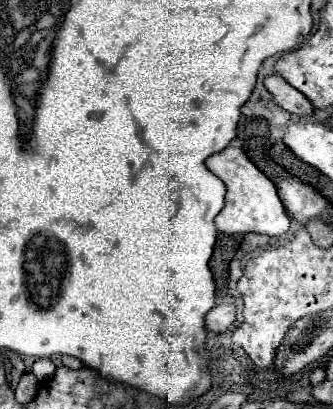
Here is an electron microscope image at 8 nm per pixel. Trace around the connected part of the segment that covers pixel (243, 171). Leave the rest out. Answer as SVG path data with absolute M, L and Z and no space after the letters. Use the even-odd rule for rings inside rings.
M229 146L223 152L217 152L211 158L207 158L205 164L227 186L225 206L215 218L215 226L219 232L225 232L225 234L255 232L255 234L267 234L267 236L281 236L289 230L291 220L287 218L287 212L283 210L275 184L247 158L243 148Z

